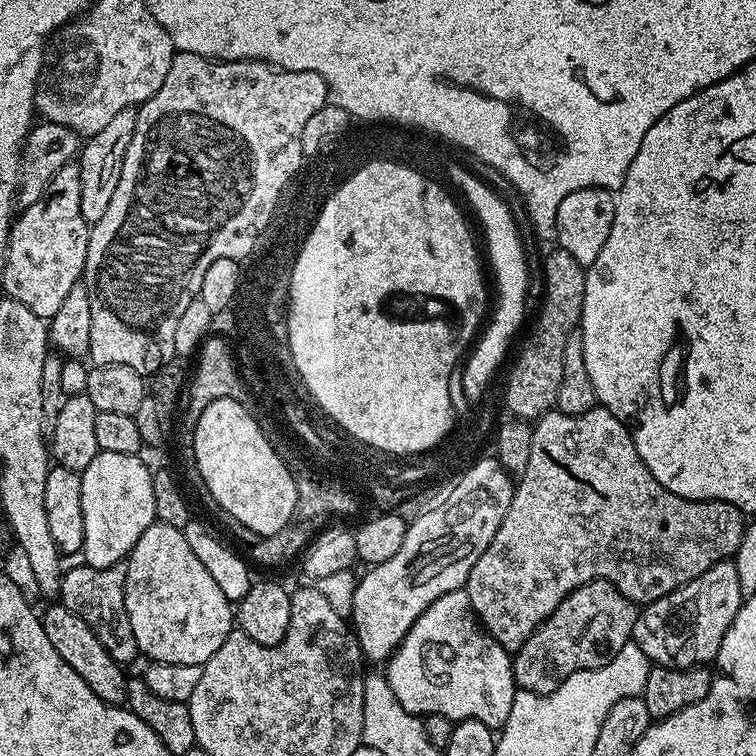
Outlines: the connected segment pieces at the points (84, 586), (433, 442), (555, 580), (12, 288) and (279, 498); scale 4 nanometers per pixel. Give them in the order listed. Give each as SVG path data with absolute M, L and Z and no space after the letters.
M124 562L105 568L84 564L61 575L58 597L59 603L74 610L74 614L78 614L78 618L82 618L82 622L86 622L86 626L90 626L94 634L98 634L98 642L106 646L106 654L110 654L110 658L114 658L122 666L128 666L140 652L134 630L130 630L130 614L126 614L124 575L127 569L128 565Z
M378 163L356 175L355 179L338 192L335 202L320 217L320 228L312 231L310 246L304 249L302 262L297 265L294 299L287 304L289 344L292 347L294 366L297 367L302 382L311 386L314 398L321 404L322 410L328 411L330 418L336 419L342 426L352 428L350 434L354 434L362 442L370 442L377 445L378 450L399 456L435 448L439 441L451 433L448 431L452 428L453 373L457 371L470 345L477 339L485 319L484 307L487 304L489 307L490 304L490 288L488 284L484 285L486 268L482 263L481 249L476 249L476 240L472 237L459 206L438 184L435 179L420 180L416 172L396 172L388 163Z
M597 406L586 410L586 414L577 416L553 410L544 413L539 420L535 421L530 442L530 462L526 462L526 470L519 473L518 479L515 481L510 510L506 510L506 518L502 518L490 546L486 546L482 558L478 558L478 562L474 562L474 566L470 570L466 591L472 603L472 611L475 612L476 619L480 621L484 631L489 636L493 636L508 653L515 654L520 651L526 638L530 638L530 634L534 634L536 627L554 614L558 602L562 602L562 598L566 598L571 592L578 590L578 586L591 580L608 580L619 592L626 594L626 598L630 598L638 606L652 604L666 594L677 592L686 582L698 578L698 574L706 574L706 570L710 570L710 566L714 566L715 563L732 560L738 546L742 546L742 534L745 527L745 513L739 512L730 502L725 500L687 500L666 490L666 486L662 486L662 482L658 482L658 478L654 478L654 474L650 474L650 470L642 462L632 441L629 425L614 418L614 414L610 410Z
M79 163L62 166L34 206L13 219L8 253L2 266L5 297L22 302L34 314L50 318L58 314L66 294L81 283L90 226L82 218L82 182Z
M220 400L220 404L202 410L192 432L190 451L221 513L233 516L242 527L257 532L256 536L261 538L278 534L292 524L300 499L290 470L267 436L262 431L256 432L256 428L256 421L248 420L244 408Z

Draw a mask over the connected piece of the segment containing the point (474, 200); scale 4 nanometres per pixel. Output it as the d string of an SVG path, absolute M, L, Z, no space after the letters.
M458 164L451 166L448 176L462 192L482 226L486 242L484 252L491 277L492 274L494 276L492 284L496 313L493 314L492 321L490 321L490 316L486 327L479 333L474 347L467 353L462 364L464 373L462 396L467 401L479 388L484 388L497 379L496 371L499 370L500 363L503 362L504 355L507 354L508 347L511 346L512 339L515 338L516 331L519 330L520 323L524 320L524 302L528 298L530 268L516 220L505 200L474 173Z

